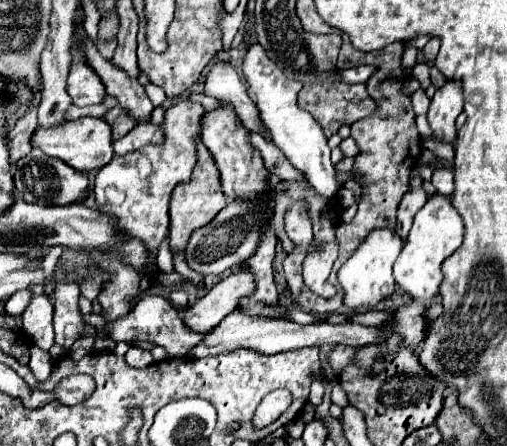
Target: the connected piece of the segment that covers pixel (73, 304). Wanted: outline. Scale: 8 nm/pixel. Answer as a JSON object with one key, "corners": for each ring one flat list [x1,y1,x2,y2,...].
{"corners":[[58,284,54,292,54,334,56,344,70,348,76,338,84,334,86,322,78,308,80,286,78,284]]}

